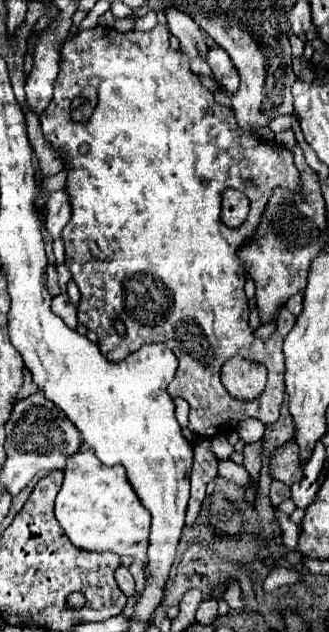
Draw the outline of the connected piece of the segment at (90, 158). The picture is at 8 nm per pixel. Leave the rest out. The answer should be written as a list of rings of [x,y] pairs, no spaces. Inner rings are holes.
[[[156,25],[152,31],[128,31],[128,33],[120,33],[116,29],[108,29],[108,27],[98,27],[98,29],[88,29],[79,32],[75,37],[66,40],[66,43],[60,47],[60,73],[58,79],[54,83],[54,99],[50,101],[50,105],[44,111],[44,117],[40,117],[42,123],[42,133],[44,139],[50,143],[50,147],[54,151],[62,151],[62,159],[64,159],[64,167],[68,171],[66,175],[66,185],[64,191],[70,197],[70,205],[72,205],[72,217],[68,221],[68,225],[62,231],[62,241],[66,247],[66,261],[64,265],[70,269],[72,279],[76,281],[82,299],[80,299],[80,307],[78,307],[78,323],[88,327],[90,331],[94,331],[98,335],[98,347],[102,351],[102,355],[110,361],[110,363],[118,363],[122,359],[126,359],[130,353],[138,351],[140,345],[150,345],[150,343],[164,343],[166,347],[172,349],[172,353],[178,357],[178,371],[176,377],[172,379],[172,383],[168,385],[168,395],[170,397],[182,397],[190,403],[190,425],[188,429],[196,435],[202,437],[214,437],[214,435],[228,435],[232,429],[236,429],[236,425],[248,417],[254,417],[262,423],[274,423],[278,419],[280,413],[280,405],[284,399],[284,353],[282,353],[282,343],[286,339],[286,335],[290,333],[290,329],[294,327],[296,317],[282,309],[280,311],[280,319],[278,319],[278,327],[272,333],[270,339],[260,341],[254,337],[254,333],[248,327],[248,299],[244,295],[244,283],[246,283],[246,275],[244,269],[240,267],[240,259],[236,257],[238,247],[248,241],[256,229],[256,223],[260,221],[260,215],[264,213],[264,207],[272,195],[272,189],[282,185],[282,187],[296,187],[296,179],[298,179],[298,171],[294,167],[294,159],[292,159],[292,151],[276,145],[276,143],[268,143],[262,141],[254,135],[236,135],[236,119],[232,115],[230,107],[224,107],[220,103],[214,101],[214,97],[208,93],[206,87],[202,87],[200,79],[190,71],[190,59],[182,53],[182,51],[174,51],[170,47],[170,31],[164,25]],[[84,85],[94,85],[98,89],[98,103],[94,107],[92,113],[92,123],[90,121],[72,121],[70,117],[70,103],[74,97],[78,97],[84,89]],[[226,187],[234,187],[238,191],[242,191],[248,199],[250,199],[250,213],[246,217],[246,221],[232,229],[226,227],[220,221],[220,195]],[[120,319],[126,323],[126,337],[120,337],[114,333],[112,329],[112,321]],[[234,355],[240,355],[244,359],[250,361],[258,361],[262,365],[266,365],[268,369],[268,383],[266,389],[262,393],[262,401],[258,403],[250,403],[250,401],[238,401],[234,399],[226,387],[220,381],[220,369],[222,365],[232,359]]]

